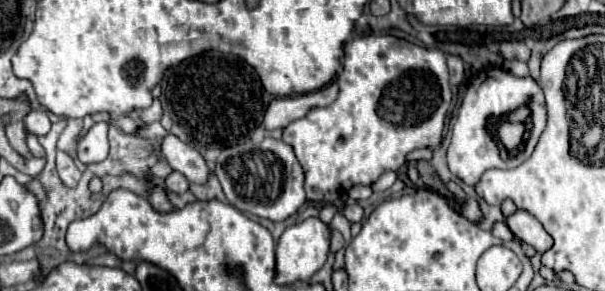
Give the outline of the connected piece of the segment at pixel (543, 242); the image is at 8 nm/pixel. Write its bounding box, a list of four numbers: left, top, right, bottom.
[507,209,553,253]

